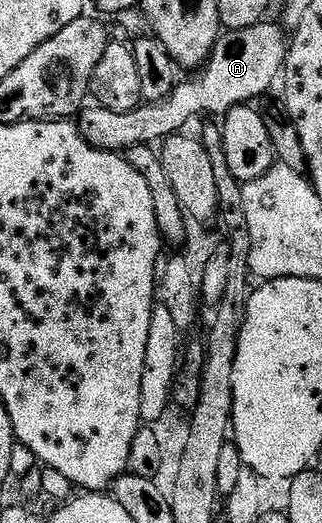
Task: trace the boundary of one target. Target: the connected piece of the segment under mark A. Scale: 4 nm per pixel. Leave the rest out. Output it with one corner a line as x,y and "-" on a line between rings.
264,19
259,24
248,29
233,29
224,32
219,42
213,47
211,56
205,64
194,75
186,81
180,80
175,89
168,95
166,101
153,101
140,104
138,109
130,111
116,111
106,107
95,107
99,109
84,108
78,114
77,124
79,133
91,144
94,149
105,149
108,151
126,151
132,145
151,145
162,142
168,137
174,137
180,132
179,129
186,121
199,117
202,113
219,113
225,115
233,107
257,102
271,89
270,85
280,80
283,66
286,63
289,37
278,24

